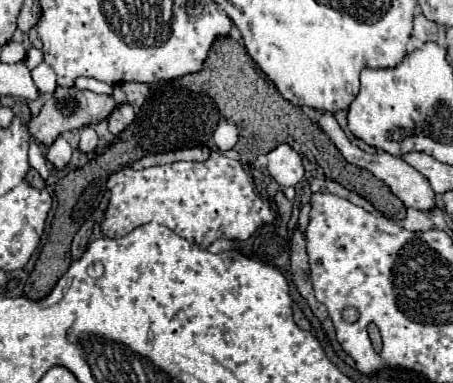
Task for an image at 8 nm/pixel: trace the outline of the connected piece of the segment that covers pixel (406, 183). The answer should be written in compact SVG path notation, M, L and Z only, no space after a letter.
M322 113L318 125L328 133L328 137L334 141L334 145L338 147L338 151L344 155L344 159L346 159L348 163L352 163L352 165L356 165L356 167L362 167L362 169L368 169L374 177L382 179L382 181L390 187L390 191L392 191L406 207L414 207L414 209L420 209L420 211L430 211L430 209L436 205L436 201L434 201L434 191L432 191L428 179L426 179L422 173L418 173L414 167L410 167L404 159L394 157L394 155L384 153L384 151L378 151L376 155L370 155L370 153L362 151L360 147L352 145L352 143L348 141L346 133L340 129L338 121L332 117L332 113Z

